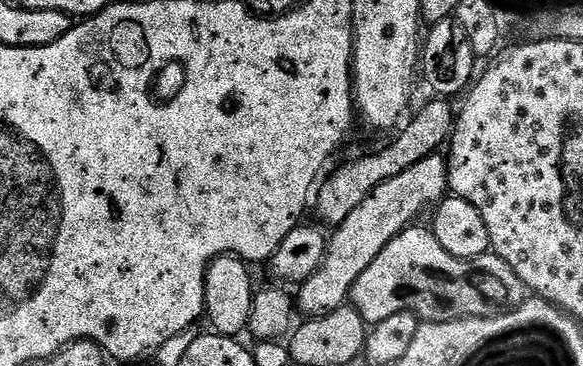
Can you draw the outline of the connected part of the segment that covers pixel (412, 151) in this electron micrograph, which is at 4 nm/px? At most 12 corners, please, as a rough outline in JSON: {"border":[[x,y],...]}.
{"border":[[427,102],[378,153],[320,182],[322,226],[341,225],[379,183],[448,142],[454,102]]}

